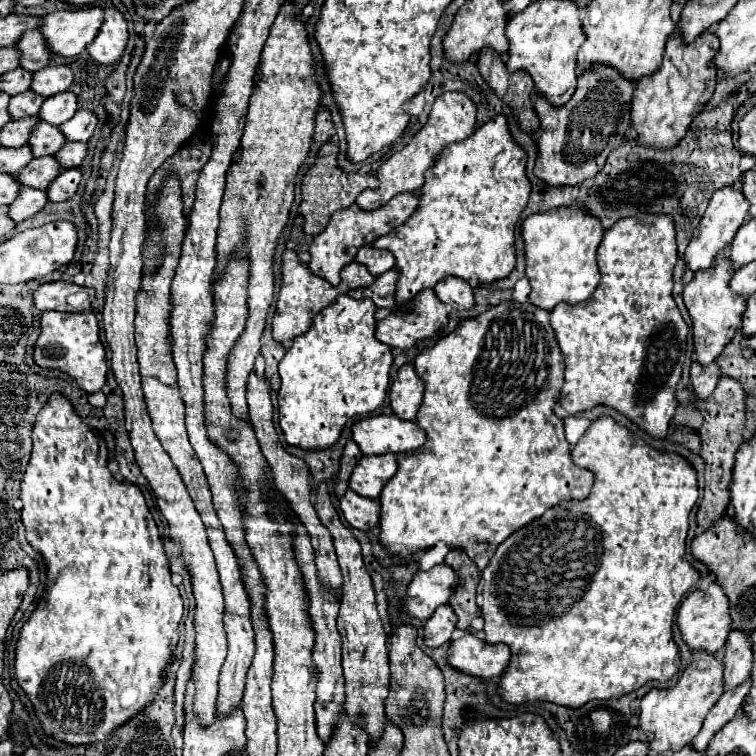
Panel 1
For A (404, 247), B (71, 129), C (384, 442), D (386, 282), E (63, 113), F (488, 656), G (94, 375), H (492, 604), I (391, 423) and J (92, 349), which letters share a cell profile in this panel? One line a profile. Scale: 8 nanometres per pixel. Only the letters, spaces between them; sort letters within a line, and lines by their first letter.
A
B
C I
D
E
F
G J
H

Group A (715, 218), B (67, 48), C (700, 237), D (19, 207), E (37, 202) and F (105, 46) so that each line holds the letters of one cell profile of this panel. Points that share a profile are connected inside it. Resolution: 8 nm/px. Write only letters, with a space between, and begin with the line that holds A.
A C
B
D E
F

